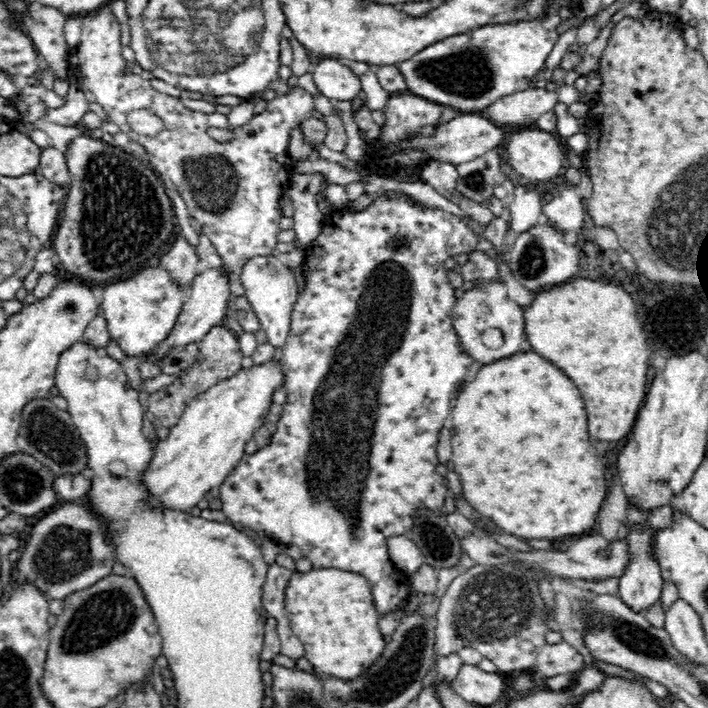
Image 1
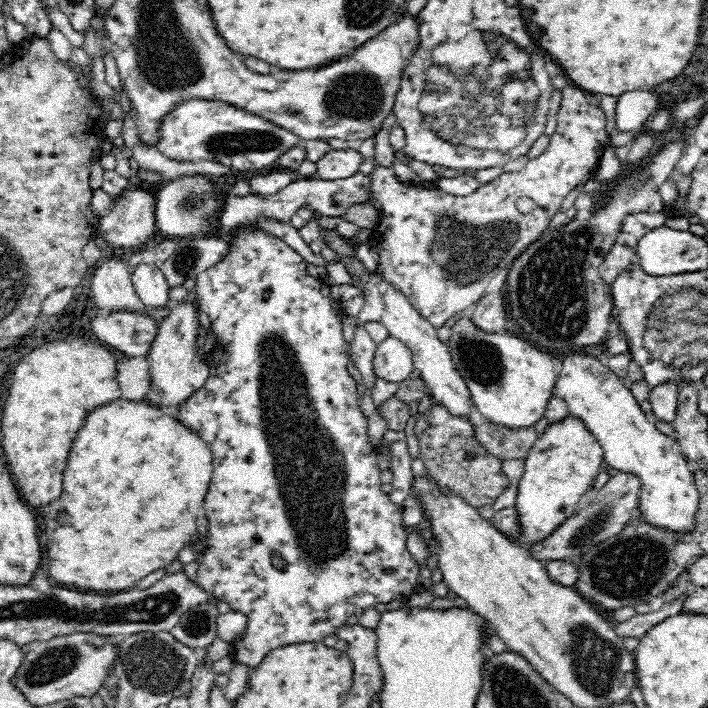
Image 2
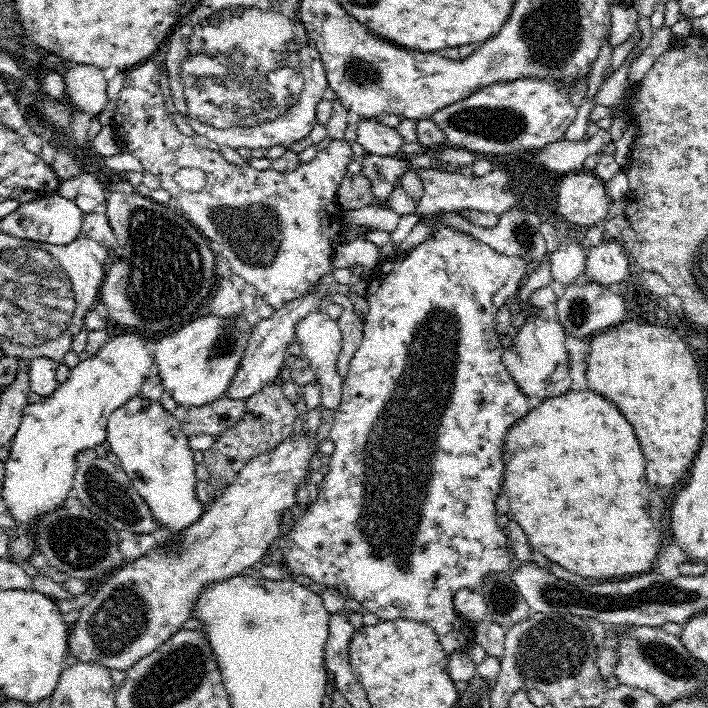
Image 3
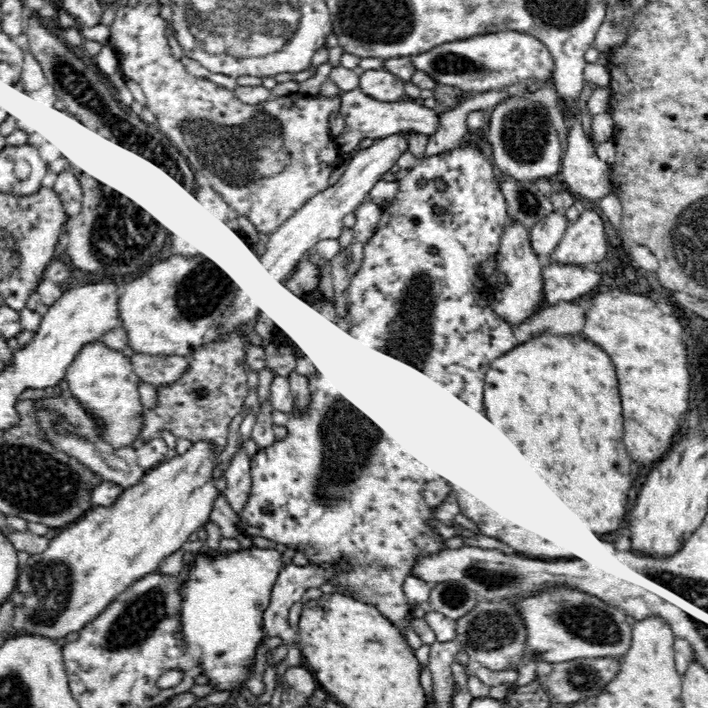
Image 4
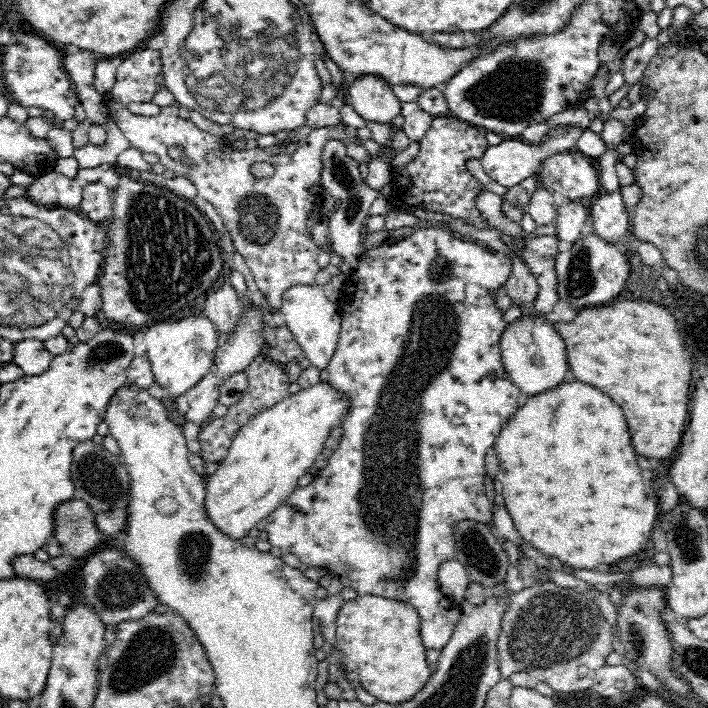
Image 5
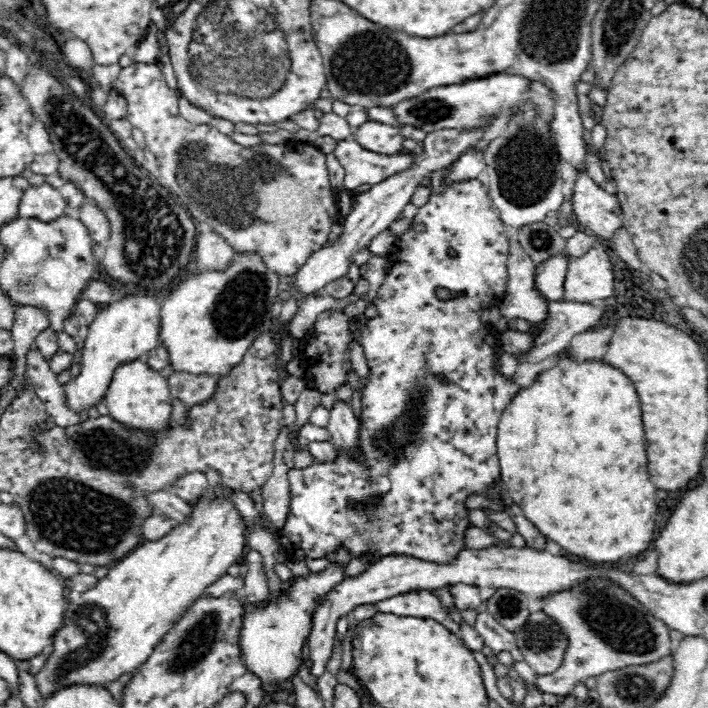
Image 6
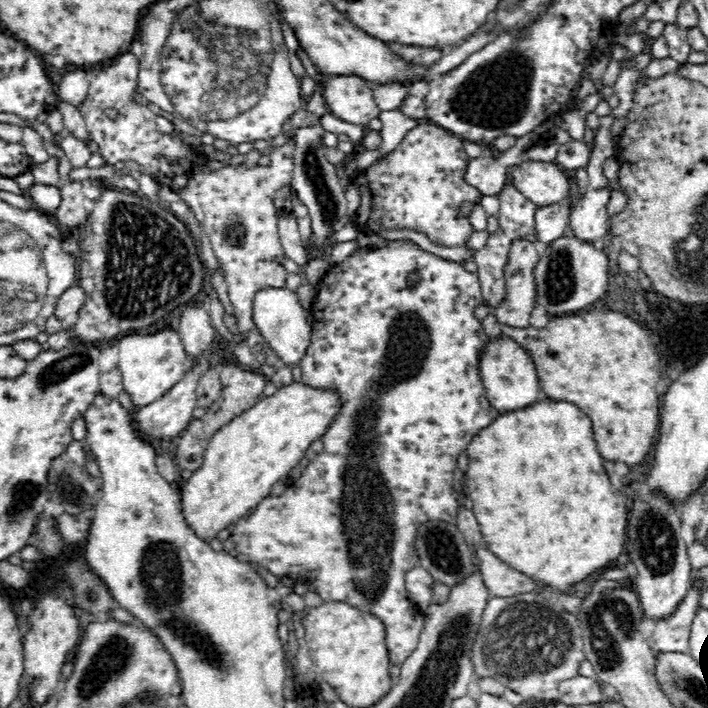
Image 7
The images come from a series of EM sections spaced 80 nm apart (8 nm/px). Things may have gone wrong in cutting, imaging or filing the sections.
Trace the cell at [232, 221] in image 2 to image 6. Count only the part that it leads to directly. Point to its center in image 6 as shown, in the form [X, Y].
[362, 167]

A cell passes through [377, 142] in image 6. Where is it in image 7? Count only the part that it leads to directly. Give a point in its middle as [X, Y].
[349, 99]

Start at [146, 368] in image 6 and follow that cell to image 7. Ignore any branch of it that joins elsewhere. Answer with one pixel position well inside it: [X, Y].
[220, 619]

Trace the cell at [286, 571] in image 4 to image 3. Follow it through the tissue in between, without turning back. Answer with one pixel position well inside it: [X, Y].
[337, 661]

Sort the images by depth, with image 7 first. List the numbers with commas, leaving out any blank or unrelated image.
7, 5, 1, 3, 2, 4, 6

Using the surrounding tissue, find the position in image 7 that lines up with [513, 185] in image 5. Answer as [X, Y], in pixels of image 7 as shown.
[489, 196]

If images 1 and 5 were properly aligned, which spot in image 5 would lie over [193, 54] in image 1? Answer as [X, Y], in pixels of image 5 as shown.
[230, 89]

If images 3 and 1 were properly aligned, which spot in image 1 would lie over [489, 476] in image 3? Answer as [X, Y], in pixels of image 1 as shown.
[434, 431]

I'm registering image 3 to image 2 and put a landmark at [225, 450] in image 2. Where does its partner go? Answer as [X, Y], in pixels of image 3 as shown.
[485, 434]

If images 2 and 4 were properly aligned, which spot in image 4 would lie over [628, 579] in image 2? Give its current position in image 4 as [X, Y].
[32, 492]

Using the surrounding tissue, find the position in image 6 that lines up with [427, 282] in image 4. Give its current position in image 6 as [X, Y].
[434, 326]

